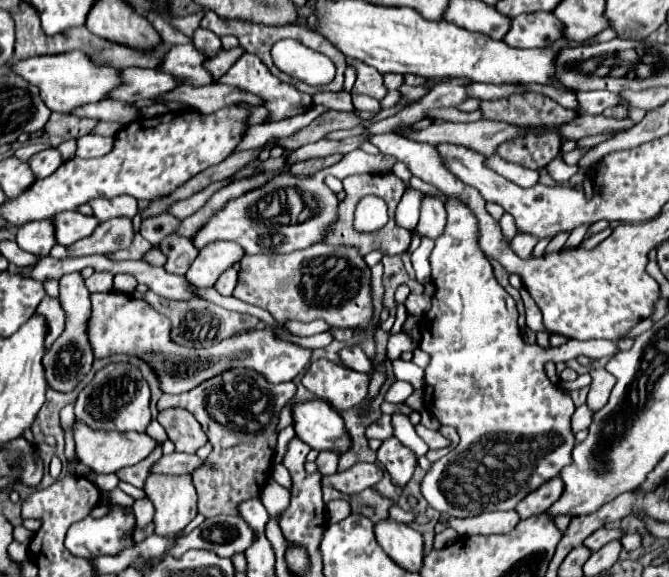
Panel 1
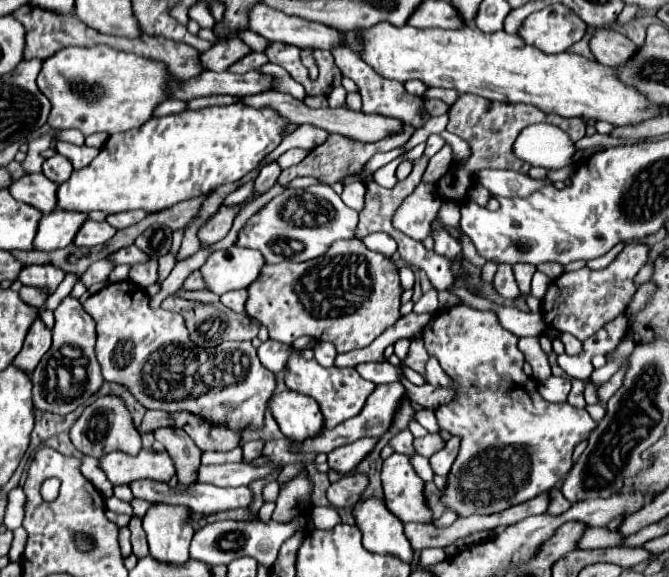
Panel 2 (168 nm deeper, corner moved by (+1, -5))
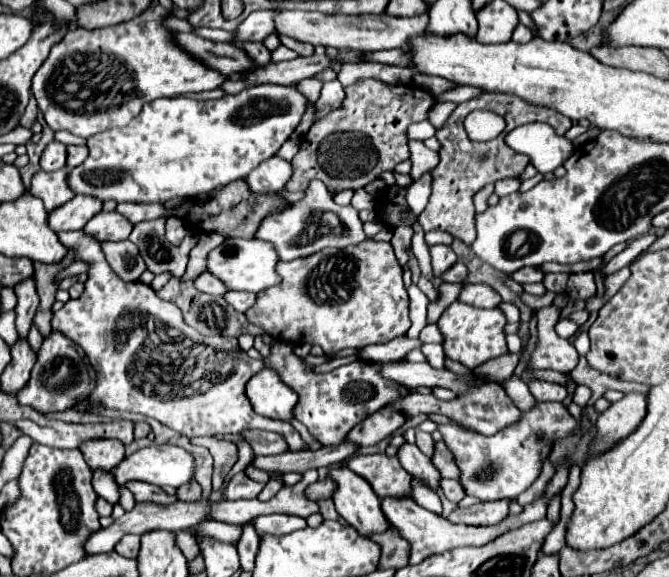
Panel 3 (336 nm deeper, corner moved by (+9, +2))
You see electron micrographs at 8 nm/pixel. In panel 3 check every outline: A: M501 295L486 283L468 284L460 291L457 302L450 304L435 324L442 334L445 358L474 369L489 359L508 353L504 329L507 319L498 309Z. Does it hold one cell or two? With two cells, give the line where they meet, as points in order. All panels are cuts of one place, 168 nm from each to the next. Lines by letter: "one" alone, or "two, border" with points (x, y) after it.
A: two, border (457, 302), (461, 301), (478, 307), (497, 308)

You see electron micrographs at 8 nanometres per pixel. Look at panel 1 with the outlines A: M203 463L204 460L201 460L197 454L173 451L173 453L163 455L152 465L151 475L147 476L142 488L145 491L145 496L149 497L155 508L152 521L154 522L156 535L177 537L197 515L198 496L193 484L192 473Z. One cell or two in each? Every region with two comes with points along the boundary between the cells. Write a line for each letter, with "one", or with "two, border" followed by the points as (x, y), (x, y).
A: two, border (191, 474), (189, 472), (182, 472), (151, 475)

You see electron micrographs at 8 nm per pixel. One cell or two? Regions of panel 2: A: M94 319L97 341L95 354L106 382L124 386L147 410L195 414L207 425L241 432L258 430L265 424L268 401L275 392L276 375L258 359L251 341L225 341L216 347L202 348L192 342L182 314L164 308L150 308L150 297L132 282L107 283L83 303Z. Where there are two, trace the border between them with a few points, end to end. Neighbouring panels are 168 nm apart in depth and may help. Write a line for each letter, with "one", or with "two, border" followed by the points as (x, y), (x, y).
A: one

